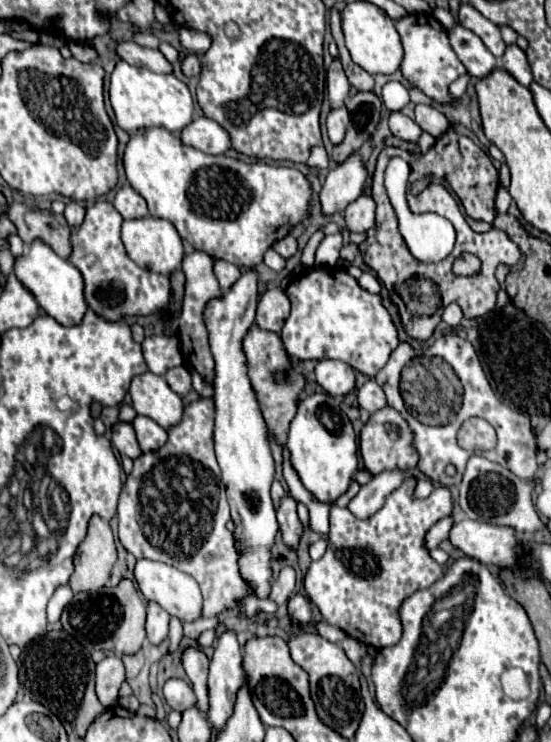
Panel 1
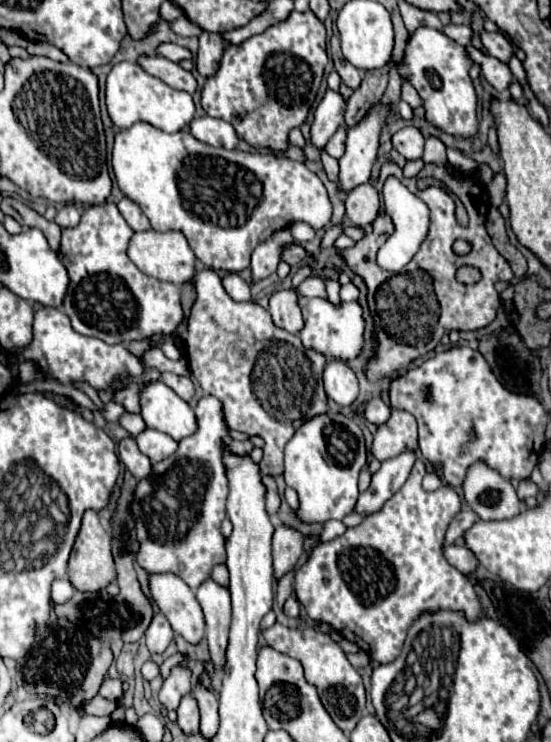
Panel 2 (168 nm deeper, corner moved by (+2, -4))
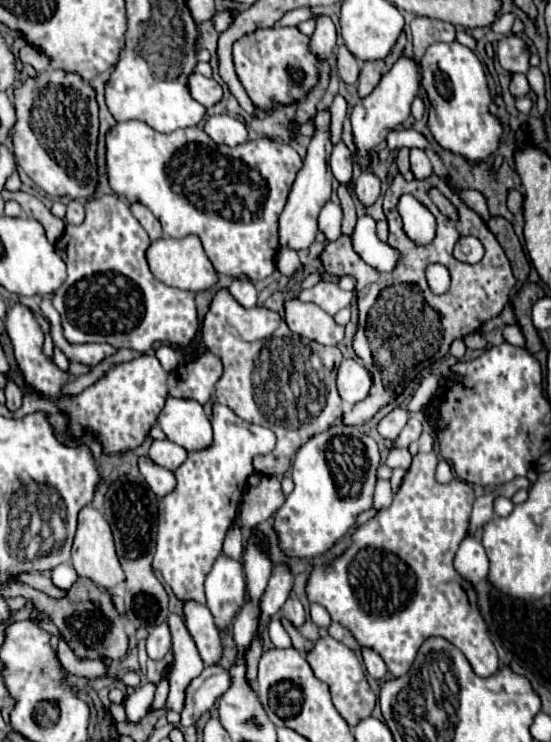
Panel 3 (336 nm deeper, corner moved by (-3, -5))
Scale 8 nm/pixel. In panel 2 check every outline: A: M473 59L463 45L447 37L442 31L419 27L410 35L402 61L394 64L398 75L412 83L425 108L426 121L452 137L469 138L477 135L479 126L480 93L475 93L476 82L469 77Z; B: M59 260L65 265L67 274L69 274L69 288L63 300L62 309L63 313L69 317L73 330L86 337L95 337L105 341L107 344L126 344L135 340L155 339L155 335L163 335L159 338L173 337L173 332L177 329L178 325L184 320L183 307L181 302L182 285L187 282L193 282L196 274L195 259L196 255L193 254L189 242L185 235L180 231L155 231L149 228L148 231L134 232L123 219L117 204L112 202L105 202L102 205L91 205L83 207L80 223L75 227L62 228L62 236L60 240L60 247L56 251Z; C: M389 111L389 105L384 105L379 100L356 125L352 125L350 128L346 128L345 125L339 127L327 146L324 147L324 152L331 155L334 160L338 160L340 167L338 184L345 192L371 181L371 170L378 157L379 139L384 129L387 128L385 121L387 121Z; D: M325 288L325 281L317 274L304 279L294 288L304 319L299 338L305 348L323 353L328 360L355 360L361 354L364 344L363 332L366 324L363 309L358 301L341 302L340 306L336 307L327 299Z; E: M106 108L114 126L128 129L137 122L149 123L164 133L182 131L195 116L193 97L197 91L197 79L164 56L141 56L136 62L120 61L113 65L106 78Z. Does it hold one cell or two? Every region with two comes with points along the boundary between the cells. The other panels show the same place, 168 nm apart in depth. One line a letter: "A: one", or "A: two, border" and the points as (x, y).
A: one
B: two, border (134, 232), (128, 242), (127, 256), (146, 274), (160, 280), (172, 282), (180, 287)
C: two, border (347, 128), (344, 152), (338, 160)
D: two, border (298, 296), (319, 296), (326, 299)
E: two, border (136, 61), (154, 76), (157, 76), (173, 88), (184, 90), (191, 95)

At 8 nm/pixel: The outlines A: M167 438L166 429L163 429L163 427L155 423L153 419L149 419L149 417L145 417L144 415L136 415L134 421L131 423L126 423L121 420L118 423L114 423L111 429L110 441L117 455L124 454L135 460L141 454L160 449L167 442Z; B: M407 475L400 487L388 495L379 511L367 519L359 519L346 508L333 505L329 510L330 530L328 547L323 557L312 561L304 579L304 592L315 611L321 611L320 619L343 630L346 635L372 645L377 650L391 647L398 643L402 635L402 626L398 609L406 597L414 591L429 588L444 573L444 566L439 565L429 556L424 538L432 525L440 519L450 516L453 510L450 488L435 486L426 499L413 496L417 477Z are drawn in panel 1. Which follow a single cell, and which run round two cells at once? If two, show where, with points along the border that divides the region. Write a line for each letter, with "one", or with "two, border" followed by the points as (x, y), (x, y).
A: two, border (131, 423), (130, 425), (134, 430), (138, 447), (142, 453)
B: one

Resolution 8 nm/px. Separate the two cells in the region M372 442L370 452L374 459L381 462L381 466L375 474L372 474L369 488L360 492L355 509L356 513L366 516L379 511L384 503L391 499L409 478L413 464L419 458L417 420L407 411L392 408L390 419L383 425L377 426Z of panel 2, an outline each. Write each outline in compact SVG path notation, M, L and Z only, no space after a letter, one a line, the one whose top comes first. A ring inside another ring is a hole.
M392 408L390 419L377 426L373 434L371 454L379 462L388 461L403 452L418 452L418 423L415 417Z
M403 452L381 462L380 468L372 474L369 488L360 492L355 512L369 516L379 511L403 487L418 458L418 452Z

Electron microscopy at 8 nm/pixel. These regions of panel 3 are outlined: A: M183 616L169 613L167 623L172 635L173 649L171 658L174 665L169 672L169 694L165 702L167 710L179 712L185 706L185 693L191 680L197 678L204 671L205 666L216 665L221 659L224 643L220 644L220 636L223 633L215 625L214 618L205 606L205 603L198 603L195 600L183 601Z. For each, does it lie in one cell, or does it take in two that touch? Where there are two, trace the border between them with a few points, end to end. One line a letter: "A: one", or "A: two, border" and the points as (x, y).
A: two, border (181, 616), (183, 624), (205, 665)

